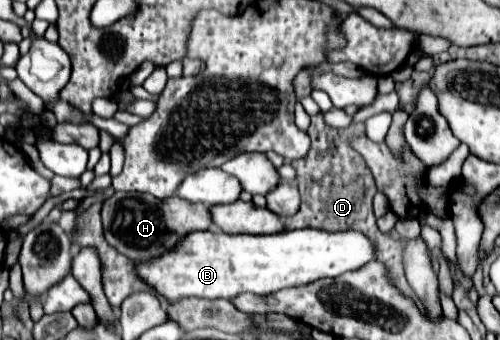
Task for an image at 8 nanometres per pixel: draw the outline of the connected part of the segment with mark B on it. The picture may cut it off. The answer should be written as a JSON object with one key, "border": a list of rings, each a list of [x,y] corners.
{"border":[[[307,227],[275,235],[225,235],[215,231],[197,231],[183,237],[179,247],[173,253],[159,257],[159,261],[137,263],[137,271],[169,301],[185,297],[235,299],[241,293],[271,295],[279,289],[307,285],[325,277],[339,277],[345,271],[361,269],[375,261],[375,257],[375,241],[355,229],[325,231]]]}

